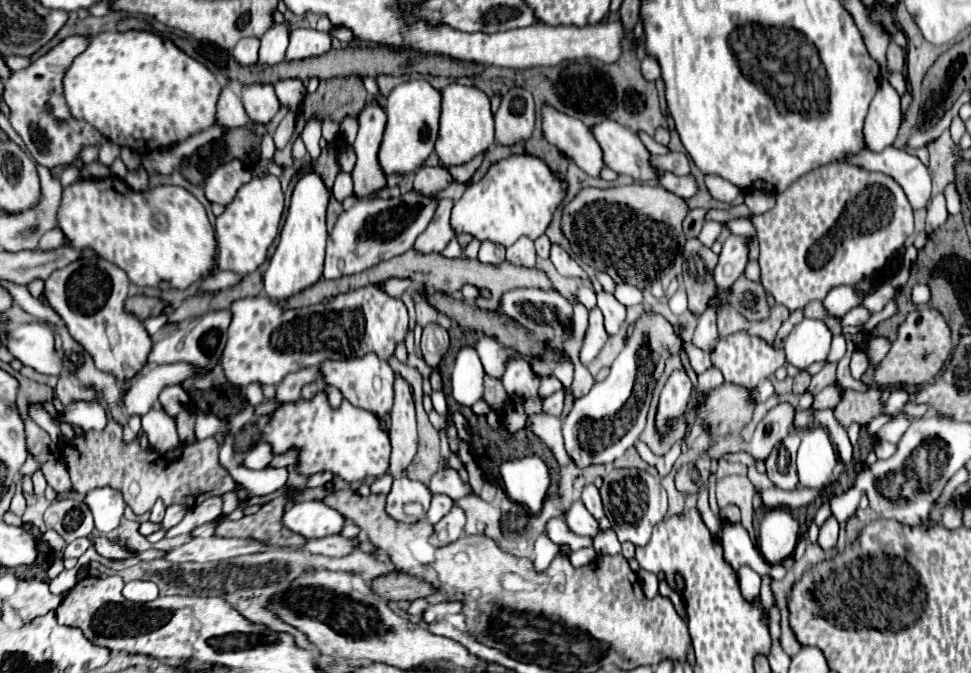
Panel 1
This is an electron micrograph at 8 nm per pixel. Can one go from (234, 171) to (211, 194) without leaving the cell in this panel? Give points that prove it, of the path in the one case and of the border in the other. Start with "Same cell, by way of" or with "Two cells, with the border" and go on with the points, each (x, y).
Same cell, by way of (219, 178)

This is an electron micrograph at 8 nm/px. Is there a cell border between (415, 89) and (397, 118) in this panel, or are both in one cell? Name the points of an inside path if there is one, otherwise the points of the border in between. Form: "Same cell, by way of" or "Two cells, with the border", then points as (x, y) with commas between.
Same cell, by way of (400, 102)

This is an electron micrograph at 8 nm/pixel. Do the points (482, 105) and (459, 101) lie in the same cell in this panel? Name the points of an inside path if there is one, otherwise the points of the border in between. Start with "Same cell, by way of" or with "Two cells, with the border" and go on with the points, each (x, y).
Same cell, by way of (471, 99)

